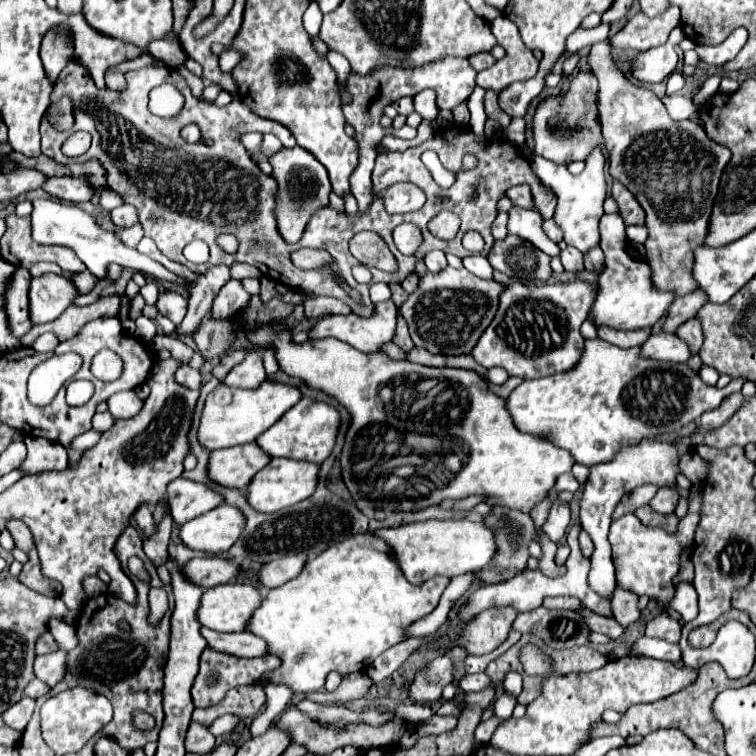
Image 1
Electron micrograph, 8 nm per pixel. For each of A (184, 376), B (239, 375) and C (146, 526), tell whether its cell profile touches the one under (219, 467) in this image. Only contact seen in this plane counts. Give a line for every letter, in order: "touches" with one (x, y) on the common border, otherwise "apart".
A: apart
B: apart
C: apart

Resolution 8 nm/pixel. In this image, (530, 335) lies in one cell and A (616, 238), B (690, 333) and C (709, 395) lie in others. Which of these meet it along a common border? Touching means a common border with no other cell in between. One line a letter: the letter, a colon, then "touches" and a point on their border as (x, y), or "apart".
A: touches (594, 299)
B: apart
C: touches (562, 371)

